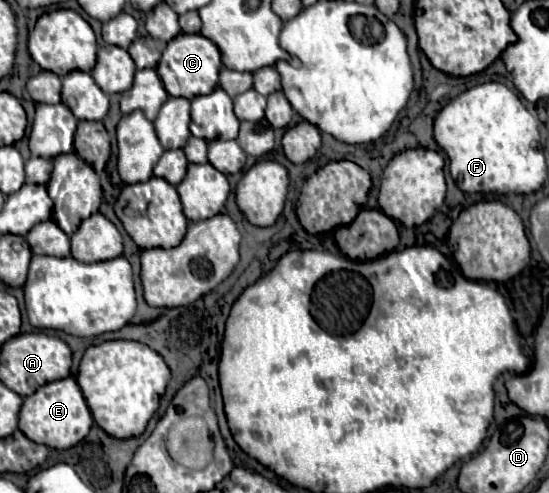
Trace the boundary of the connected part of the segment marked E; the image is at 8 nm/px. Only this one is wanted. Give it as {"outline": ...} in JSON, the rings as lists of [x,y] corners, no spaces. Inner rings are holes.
{"outline":[[[63,378],[41,386],[23,400],[23,408],[19,412],[19,430],[33,442],[57,450],[67,450],[81,442],[89,434],[91,426],[93,416],[75,378]]]}

